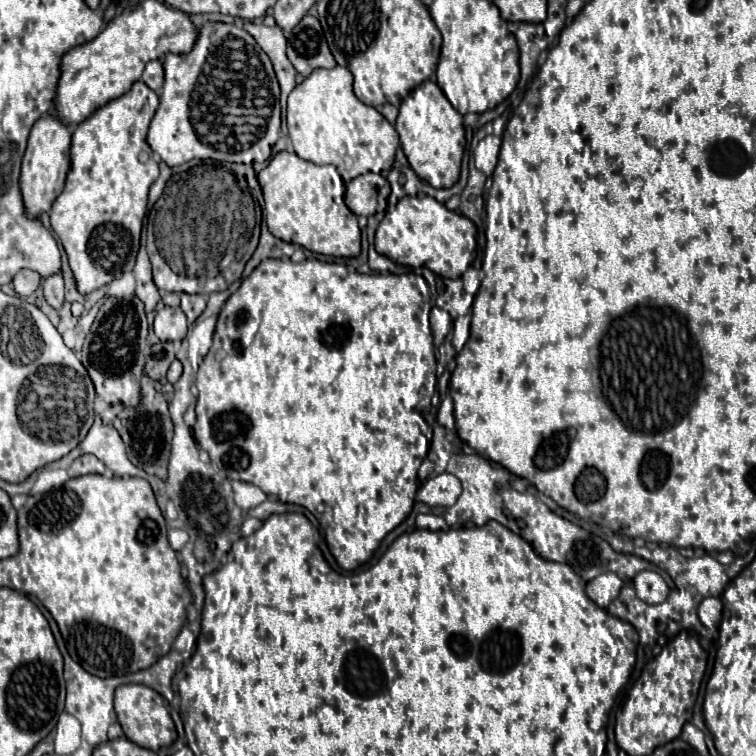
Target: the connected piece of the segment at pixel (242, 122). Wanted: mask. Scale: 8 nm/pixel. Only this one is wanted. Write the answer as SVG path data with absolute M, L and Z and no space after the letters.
M206 22L188 54L164 56L166 80L148 144L170 167L194 159L266 162L280 134L280 86L266 52L234 24Z

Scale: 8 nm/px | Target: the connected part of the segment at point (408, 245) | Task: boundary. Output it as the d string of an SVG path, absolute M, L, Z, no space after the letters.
M404 196L376 230L376 252L404 266L426 266L444 278L460 278L475 258L476 226L430 196Z

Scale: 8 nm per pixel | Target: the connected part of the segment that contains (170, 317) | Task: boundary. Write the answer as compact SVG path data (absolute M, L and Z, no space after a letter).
M164 306L158 310L154 318L154 332L162 342L182 340L186 336L186 328L188 328L188 322L180 308Z

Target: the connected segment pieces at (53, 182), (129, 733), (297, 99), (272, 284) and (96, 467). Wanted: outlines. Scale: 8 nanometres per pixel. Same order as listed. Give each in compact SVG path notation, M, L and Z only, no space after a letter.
M42 116L34 122L28 138L28 148L22 158L20 170L20 190L24 212L28 218L40 218L42 212L48 212L54 200L64 188L64 180L70 168L70 128L62 124L56 116Z
M124 684L124 686L120 686L116 690L114 710L116 710L118 722L120 722L126 738L132 740L134 744L140 744L142 748L158 752L162 746L170 746L176 740L176 726L174 726L174 722L168 714L164 698L156 690L152 690L144 684Z
M344 66L336 68L318 68L302 84L298 84L288 96L288 136L292 138L294 150L302 160L314 164L332 164L338 168L344 182L364 174L364 172L382 172L390 170L398 150L398 132L396 128L372 106L360 102L352 90L352 72Z
M268 258L268 260L262 260L248 278L242 280L240 288L226 300L224 308L220 310L218 314L218 324L216 324L216 332L214 332L214 342L212 342L212 348L210 352L206 354L206 358L202 360L200 368L198 368L198 376L196 376L196 388L198 388L198 402L196 402L196 424L194 424L194 438L196 442L200 444L200 448L204 448L208 454L210 454L210 460L212 464L216 464L220 470L226 472L226 478L230 480L242 480L242 482L250 482L250 484L256 484L258 488L262 488L268 496L276 496L280 498L280 502L288 502L288 504L298 504L298 506L304 506L308 508L316 518L320 528L324 528L324 538L326 538L326 544L332 552L332 556L336 558L338 566L344 568L344 570L356 570L358 566L366 564L374 550L378 548L378 544L382 542L382 538L392 532L410 512L412 512L412 506L414 506L414 500L416 500L416 490L418 490L418 468L422 464L423 460L427 457L429 449L429 440L422 433L420 428L431 428L431 426L424 419L424 412L428 412L430 408L432 398L436 394L437 375L436 375L436 356L435 347L433 344L433 336L430 328L429 314L432 308L430 299L430 289L426 280L419 275L413 273L409 274L360 274L360 272L348 272L346 266L340 266L338 263L323 262L317 258L304 260L300 264L294 264L290 260L274 260L274 258Z
M84 454L72 462L72 466L68 468L68 474L72 478L76 478L76 476L84 476L84 474L104 474L104 470L106 470L106 466L96 456Z

